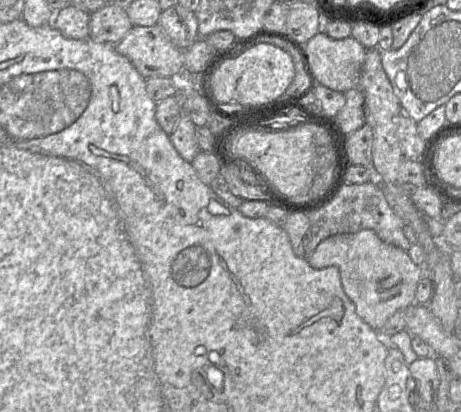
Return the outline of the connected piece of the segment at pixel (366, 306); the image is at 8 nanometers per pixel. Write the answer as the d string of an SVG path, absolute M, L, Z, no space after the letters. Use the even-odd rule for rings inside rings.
M370 229L356 233L339 233L323 239L307 259L314 269L336 266L339 269L345 294L355 305L357 315L375 331L380 331L388 318L399 309L415 303L417 285L425 273L425 266L415 264L407 251L384 242Z

